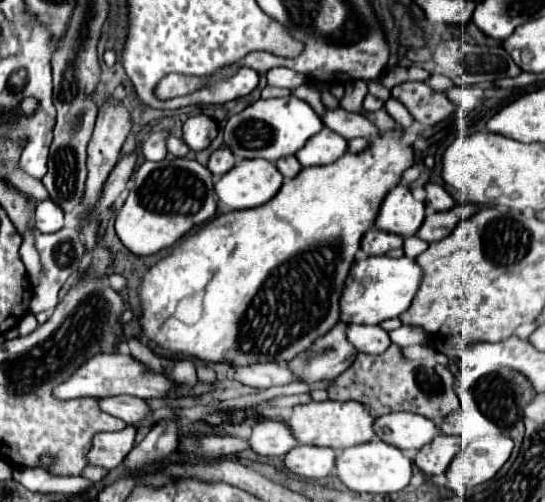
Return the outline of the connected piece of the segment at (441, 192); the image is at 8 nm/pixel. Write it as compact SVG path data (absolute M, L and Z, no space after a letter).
M426 183L426 207L430 211L448 211L454 205L454 199L450 197L450 193L436 185L436 183Z

